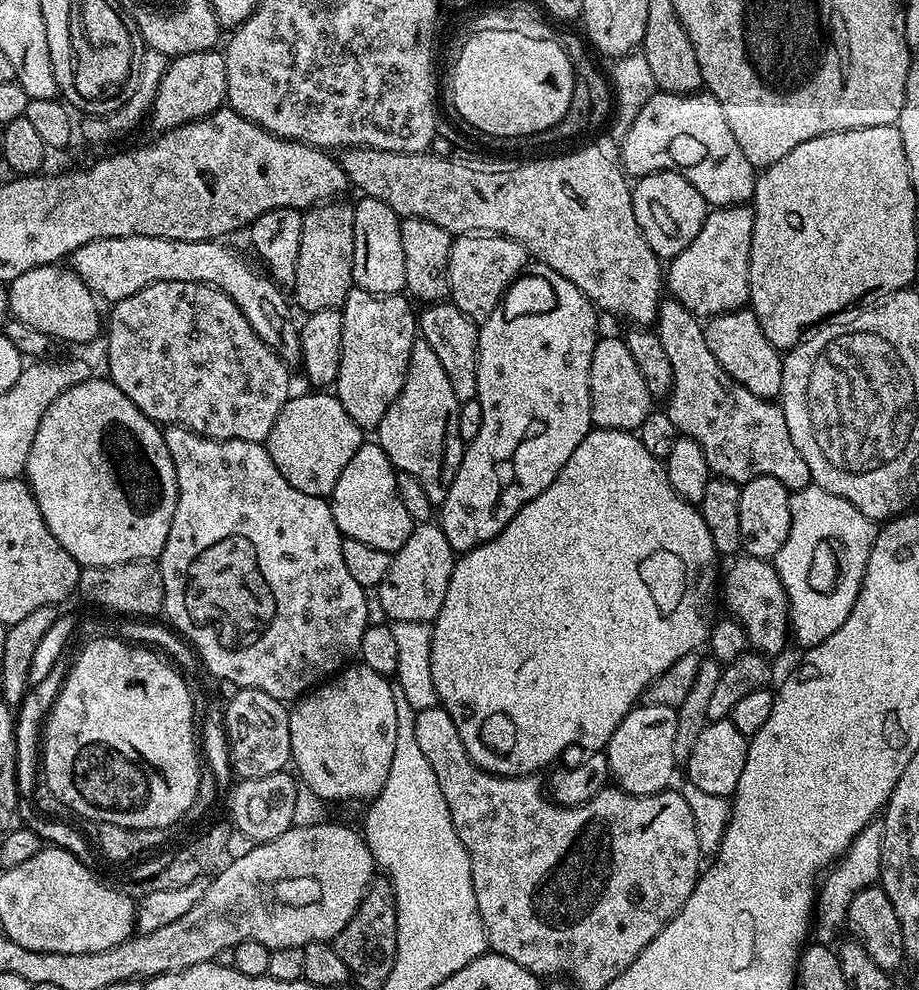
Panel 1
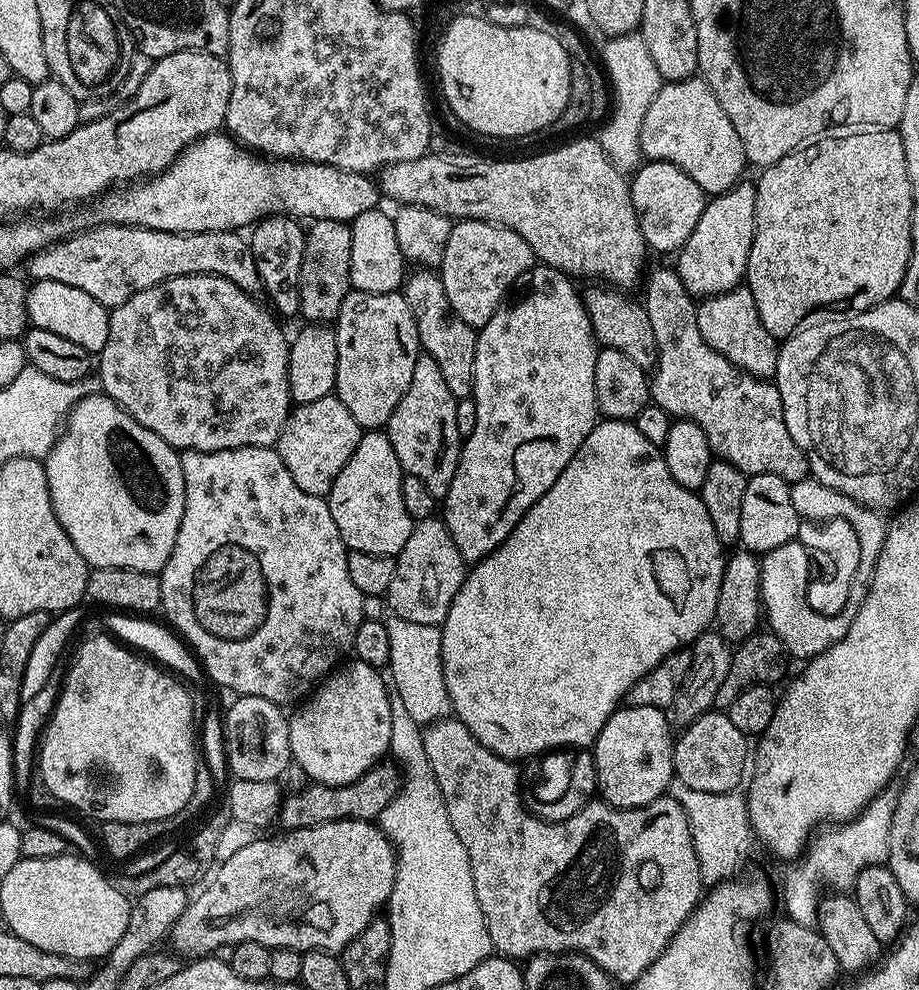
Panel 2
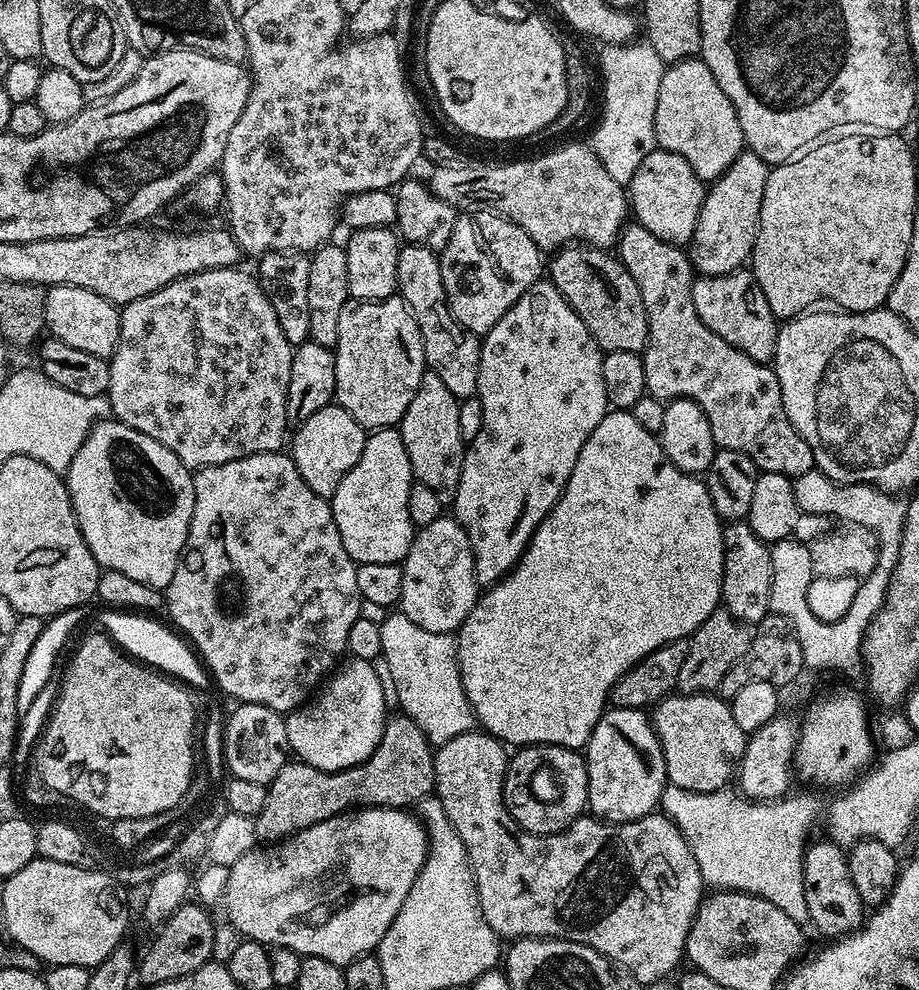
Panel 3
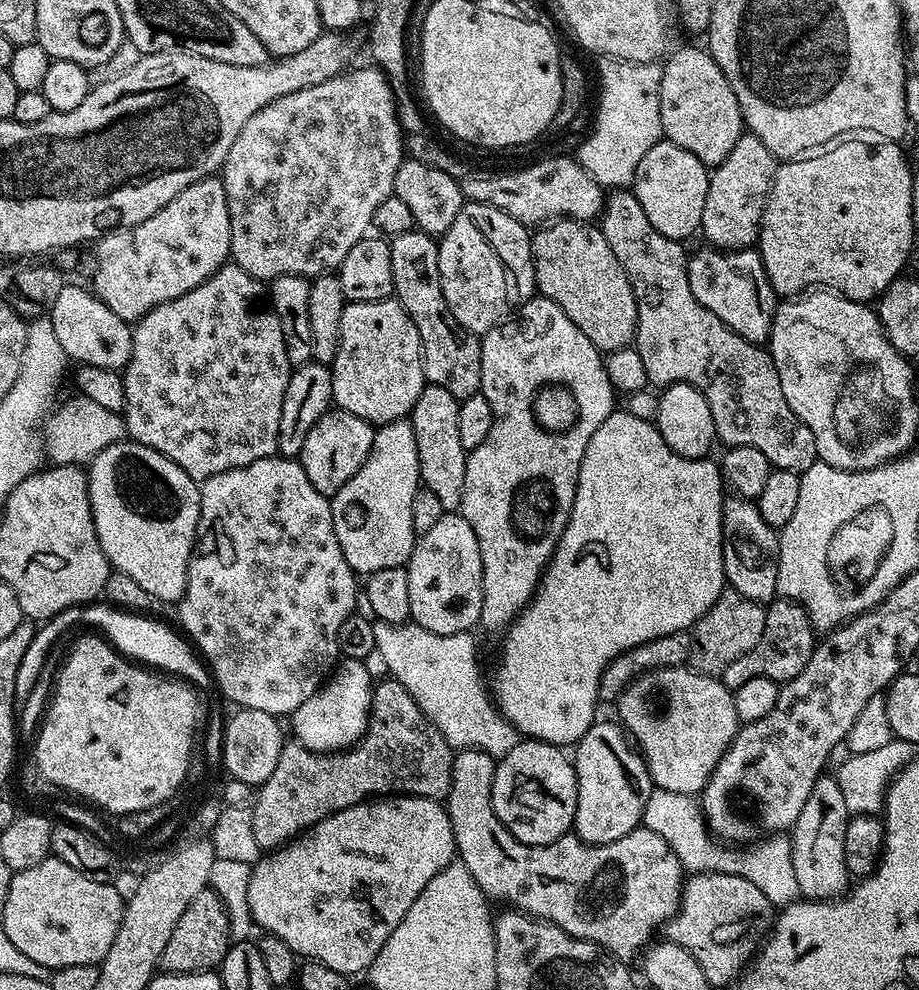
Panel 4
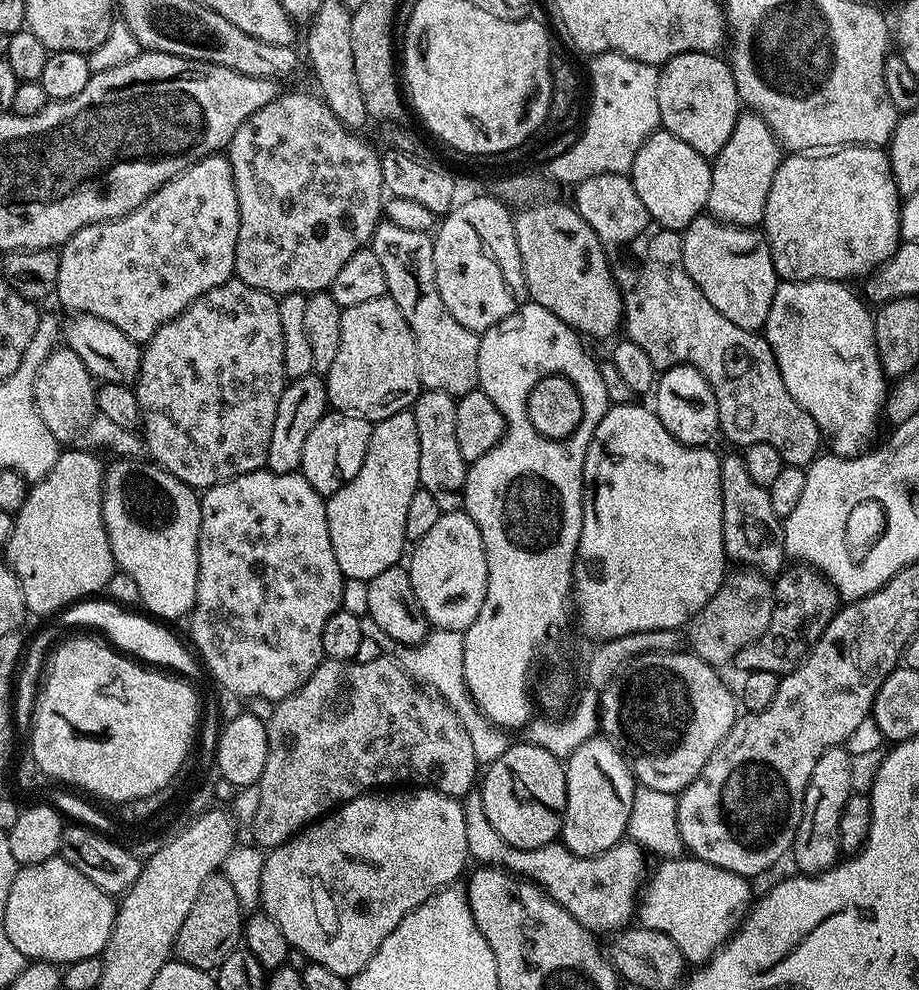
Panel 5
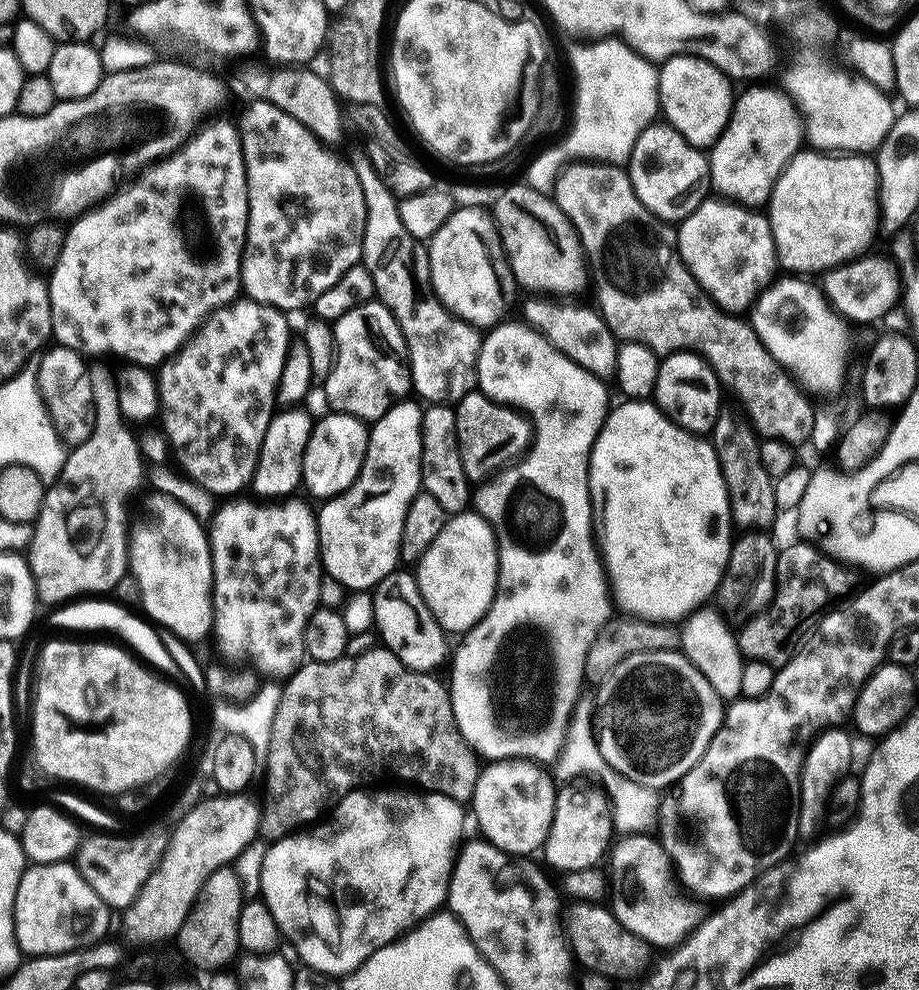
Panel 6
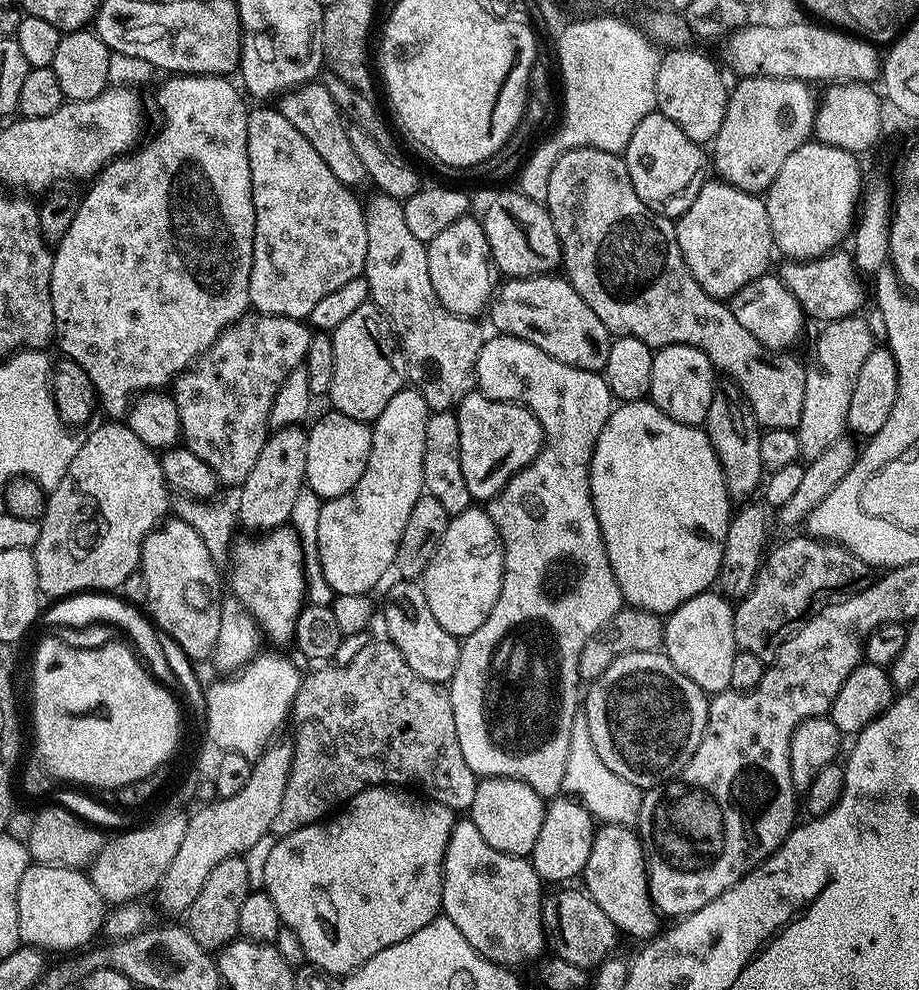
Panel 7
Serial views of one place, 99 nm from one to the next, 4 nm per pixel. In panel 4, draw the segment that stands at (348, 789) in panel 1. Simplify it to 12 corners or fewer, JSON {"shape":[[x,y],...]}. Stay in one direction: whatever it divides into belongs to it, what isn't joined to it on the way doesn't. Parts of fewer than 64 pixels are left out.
{"shape":[[344,660],[290,717],[295,743],[342,752],[368,729],[374,679]]}

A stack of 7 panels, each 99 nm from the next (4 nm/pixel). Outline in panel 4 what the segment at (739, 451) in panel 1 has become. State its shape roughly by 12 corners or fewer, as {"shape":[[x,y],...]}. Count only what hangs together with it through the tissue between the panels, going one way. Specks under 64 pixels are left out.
{"shape":[[630,190],[598,227],[630,278],[649,385],[689,384],[716,439],[818,462],[767,347],[706,310],[689,253]]}

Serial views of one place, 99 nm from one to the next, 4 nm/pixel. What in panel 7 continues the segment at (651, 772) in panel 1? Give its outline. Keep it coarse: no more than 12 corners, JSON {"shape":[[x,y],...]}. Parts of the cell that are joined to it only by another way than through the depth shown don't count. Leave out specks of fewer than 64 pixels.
{"shape":[[576,800],[547,805],[530,859],[545,882],[572,880],[597,821]]}

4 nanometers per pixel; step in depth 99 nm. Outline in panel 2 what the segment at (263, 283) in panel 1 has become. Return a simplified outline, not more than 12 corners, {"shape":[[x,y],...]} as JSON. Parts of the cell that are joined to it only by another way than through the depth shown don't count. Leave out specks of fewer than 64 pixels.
{"shape":[[101,223],[32,253],[29,281],[109,310],[172,276],[261,291],[235,232]]}

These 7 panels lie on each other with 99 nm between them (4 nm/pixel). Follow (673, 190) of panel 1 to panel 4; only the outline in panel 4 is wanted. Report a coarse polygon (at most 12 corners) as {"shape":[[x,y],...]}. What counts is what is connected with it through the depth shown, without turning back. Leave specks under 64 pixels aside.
{"shape":[[662,138],[630,191],[671,240],[700,232],[709,169]]}

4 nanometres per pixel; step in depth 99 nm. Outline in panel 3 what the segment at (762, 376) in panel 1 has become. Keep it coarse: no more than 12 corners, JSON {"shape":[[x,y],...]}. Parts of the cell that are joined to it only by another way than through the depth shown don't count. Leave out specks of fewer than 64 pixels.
{"shape":[[751,270],[693,279],[698,318],[775,361],[778,321]]}

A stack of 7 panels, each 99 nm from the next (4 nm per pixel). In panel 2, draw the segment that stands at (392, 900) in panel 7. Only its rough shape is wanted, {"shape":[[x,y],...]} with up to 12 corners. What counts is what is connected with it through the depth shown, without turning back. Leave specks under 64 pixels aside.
{"shape":[[370,820],[255,838],[171,930],[181,957],[339,954],[396,850]]}

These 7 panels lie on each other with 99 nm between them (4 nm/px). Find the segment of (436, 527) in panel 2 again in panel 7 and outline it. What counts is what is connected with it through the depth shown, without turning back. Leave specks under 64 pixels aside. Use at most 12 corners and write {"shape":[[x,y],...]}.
{"shape":[[487,511],[449,519],[422,577],[454,638],[494,610],[504,547]]}

